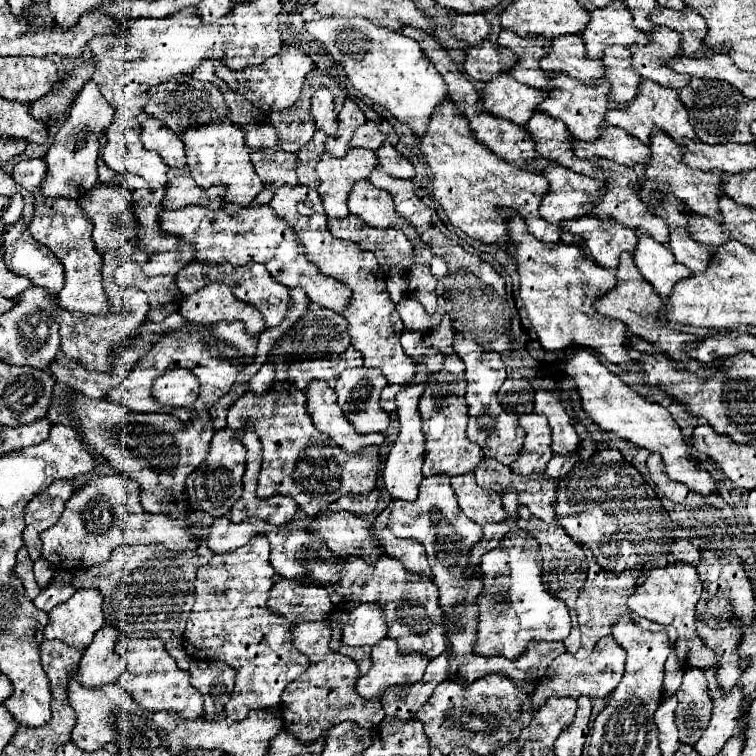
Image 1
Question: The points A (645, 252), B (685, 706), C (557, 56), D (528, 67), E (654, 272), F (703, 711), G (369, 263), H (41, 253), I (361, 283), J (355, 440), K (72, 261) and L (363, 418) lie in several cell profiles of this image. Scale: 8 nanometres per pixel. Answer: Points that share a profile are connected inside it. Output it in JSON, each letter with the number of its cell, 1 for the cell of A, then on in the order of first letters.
{"A":1,"B":2,"C":3,"D":4,"E":1,"F":2,"G":5,"H":6,"I":5,"J":7,"K":8,"L":9}

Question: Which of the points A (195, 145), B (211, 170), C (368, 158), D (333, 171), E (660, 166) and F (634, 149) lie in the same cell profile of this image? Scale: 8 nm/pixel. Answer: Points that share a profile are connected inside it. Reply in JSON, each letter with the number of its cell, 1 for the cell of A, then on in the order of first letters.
{"A":1,"B":1,"C":2,"D":2,"E":3,"F":4}

